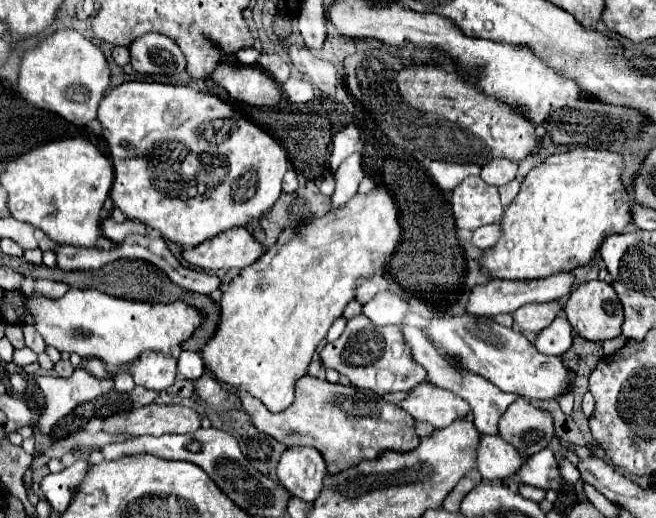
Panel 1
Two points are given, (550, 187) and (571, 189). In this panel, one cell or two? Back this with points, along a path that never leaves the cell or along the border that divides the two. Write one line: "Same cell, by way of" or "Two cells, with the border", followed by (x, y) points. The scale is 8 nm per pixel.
Same cell, by way of (560, 187)

